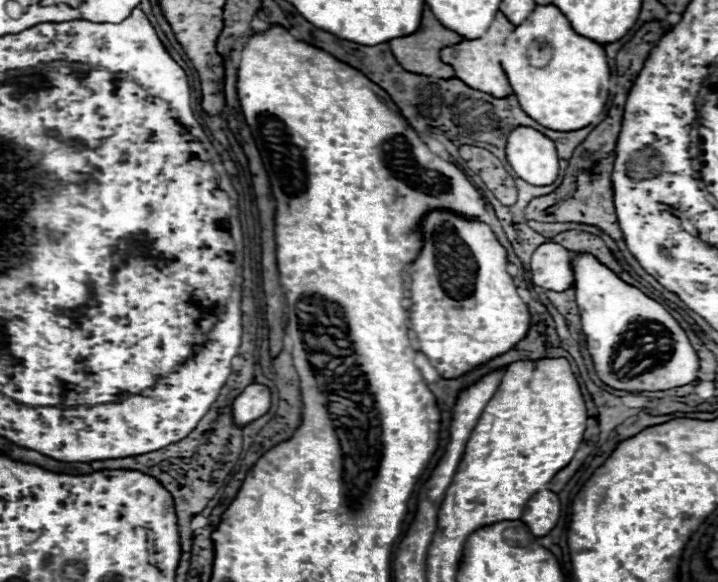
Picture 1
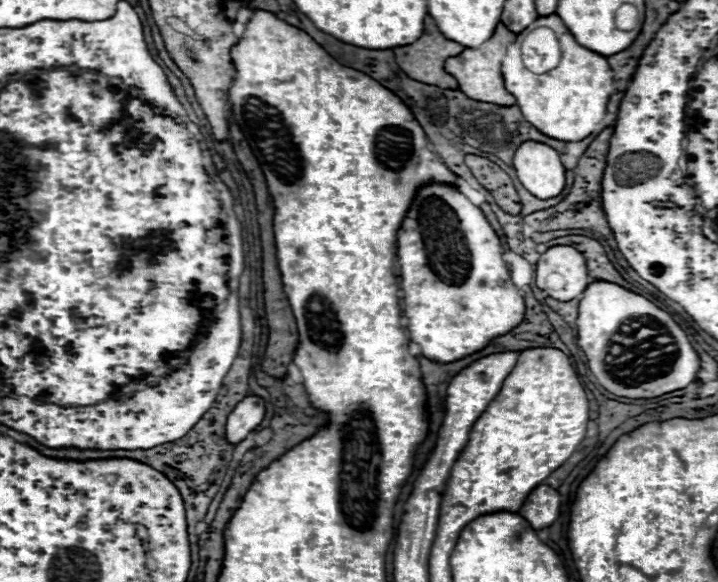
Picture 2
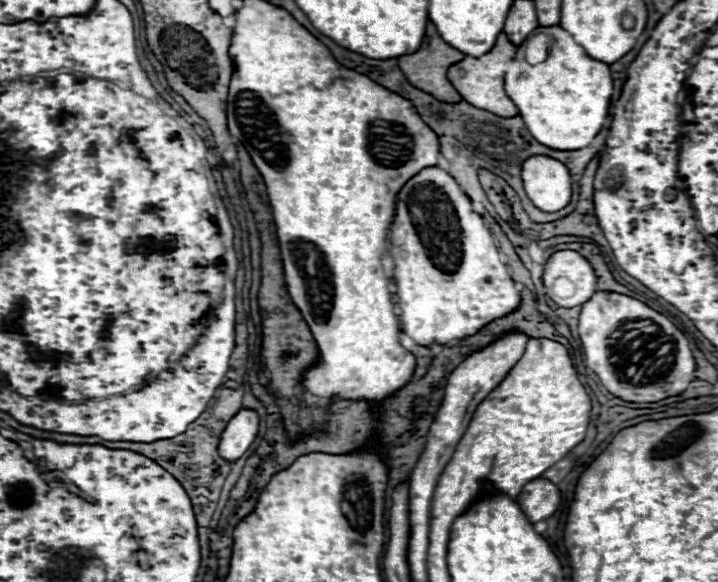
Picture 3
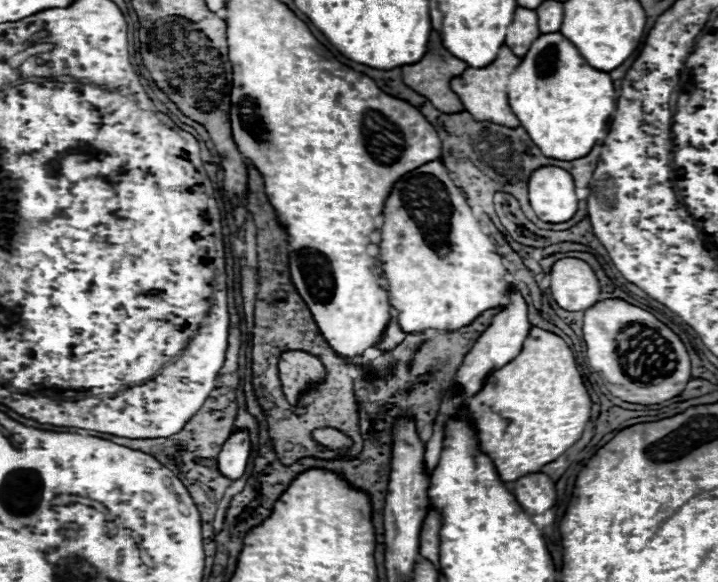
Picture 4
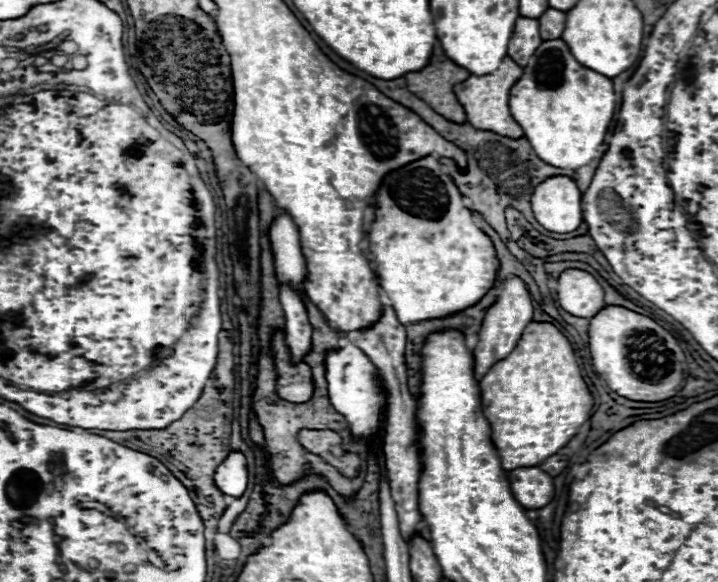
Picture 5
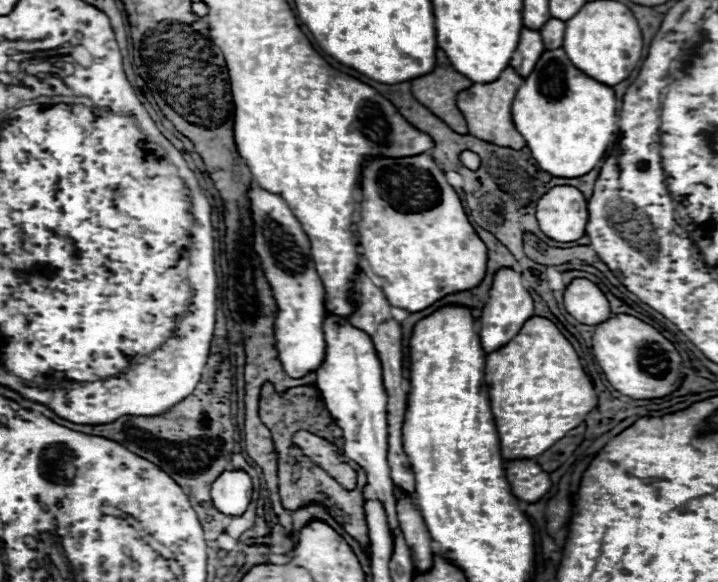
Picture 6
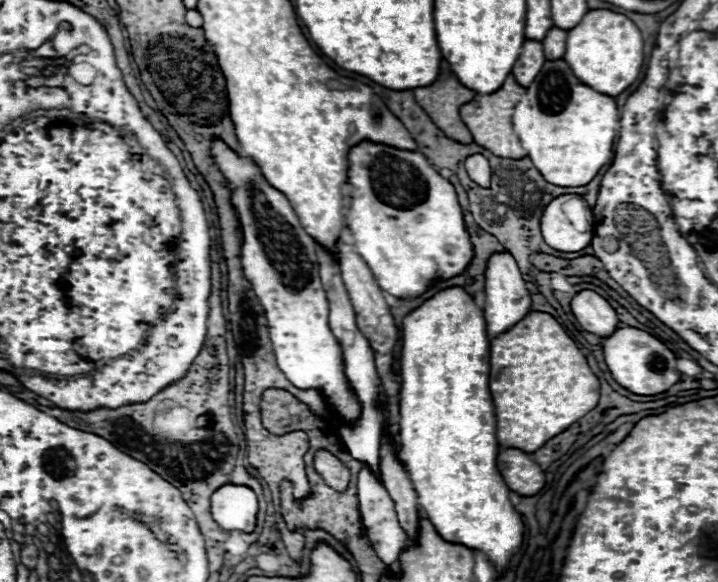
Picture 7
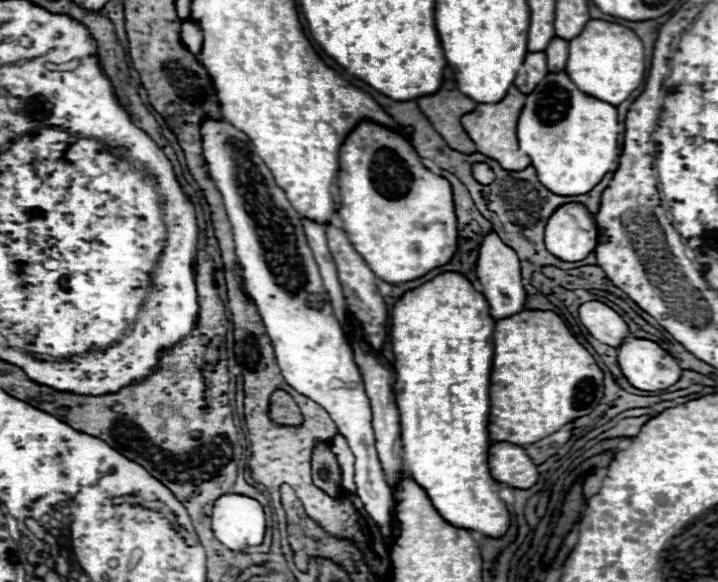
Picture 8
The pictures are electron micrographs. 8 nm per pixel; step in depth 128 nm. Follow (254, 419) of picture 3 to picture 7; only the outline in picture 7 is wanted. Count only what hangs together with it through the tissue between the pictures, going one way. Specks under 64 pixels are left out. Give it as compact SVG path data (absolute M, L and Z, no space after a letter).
M224 484L218 488L212 498L212 518L224 530L242 530L252 532L256 524L258 498L254 490L238 484Z

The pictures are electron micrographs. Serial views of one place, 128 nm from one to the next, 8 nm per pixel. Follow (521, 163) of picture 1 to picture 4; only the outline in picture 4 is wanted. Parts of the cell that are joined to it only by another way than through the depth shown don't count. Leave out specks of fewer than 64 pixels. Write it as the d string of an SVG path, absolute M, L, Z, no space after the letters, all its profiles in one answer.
M542 166L530 174L528 198L544 222L564 222L578 208L574 180L558 166Z

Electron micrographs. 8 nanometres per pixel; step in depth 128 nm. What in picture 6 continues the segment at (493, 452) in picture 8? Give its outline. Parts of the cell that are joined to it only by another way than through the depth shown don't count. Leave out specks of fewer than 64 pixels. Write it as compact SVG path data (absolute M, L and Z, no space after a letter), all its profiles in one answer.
M534 460L506 462L506 478L516 498L530 504L538 502L552 486L548 472L544 472Z

